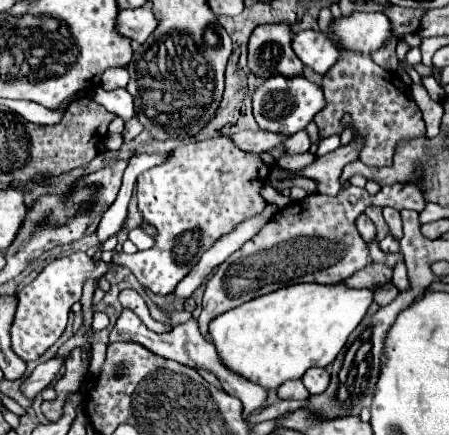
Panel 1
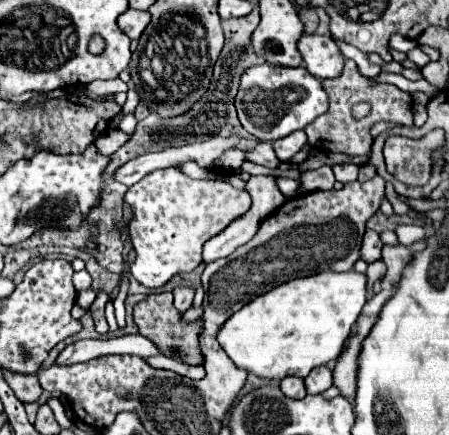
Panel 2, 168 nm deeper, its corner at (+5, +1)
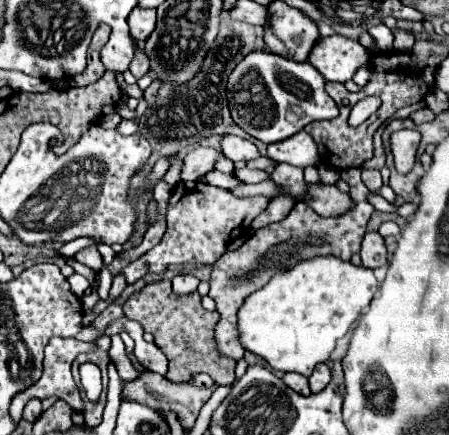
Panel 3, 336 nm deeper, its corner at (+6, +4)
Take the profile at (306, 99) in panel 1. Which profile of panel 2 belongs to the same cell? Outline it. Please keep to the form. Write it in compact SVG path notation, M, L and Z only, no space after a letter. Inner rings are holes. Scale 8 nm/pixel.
M260 63L242 73L236 111L242 127L258 141L276 141L292 131L304 129L316 117L328 111L328 95L322 83L314 79L304 67L278 67L274 63Z

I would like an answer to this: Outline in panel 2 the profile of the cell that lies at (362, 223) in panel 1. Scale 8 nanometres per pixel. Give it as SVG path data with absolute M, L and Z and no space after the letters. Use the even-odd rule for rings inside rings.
M366 229L364 233L364 241L362 241L362 249L360 249L360 257L366 261L366 263L374 263L378 259L382 259L382 241L380 241L380 235L372 229Z

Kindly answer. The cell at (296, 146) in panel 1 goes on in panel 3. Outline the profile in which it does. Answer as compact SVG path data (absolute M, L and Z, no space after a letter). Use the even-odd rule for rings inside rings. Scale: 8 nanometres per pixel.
M305 130L289 136L287 140L269 144L267 146L267 156L273 158L275 162L287 162L287 164L301 166L301 168L319 164L317 146Z

